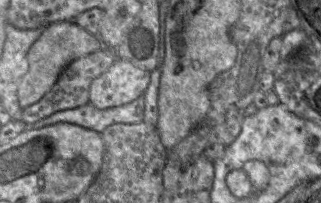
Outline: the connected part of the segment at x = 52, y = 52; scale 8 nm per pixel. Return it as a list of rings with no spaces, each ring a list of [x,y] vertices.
[[[74,20],[63,21],[46,27],[28,52],[28,71],[18,89],[22,109],[37,103],[57,82],[63,70],[72,61],[102,49],[101,40],[80,27]]]

